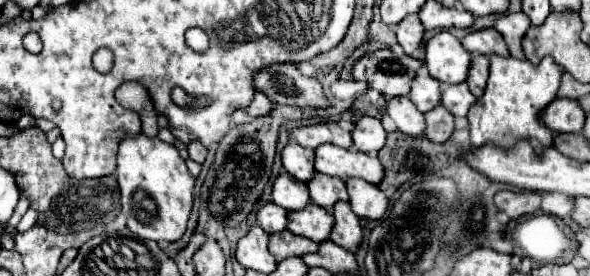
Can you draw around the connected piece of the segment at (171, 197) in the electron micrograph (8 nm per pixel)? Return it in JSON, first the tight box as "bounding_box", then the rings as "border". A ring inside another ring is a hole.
{"bounding_box":[116,134,196,242],"border":[[[144,134],[122,140],[118,148],[116,178],[122,194],[122,212],[132,234],[154,242],[176,242],[184,236],[194,202],[196,180],[172,144]]]}

